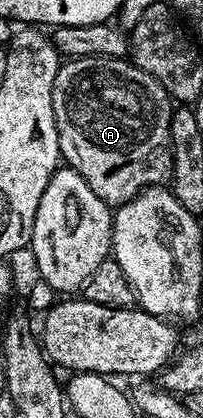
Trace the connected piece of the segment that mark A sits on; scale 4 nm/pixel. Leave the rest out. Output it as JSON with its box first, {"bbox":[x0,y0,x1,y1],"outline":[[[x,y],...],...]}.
{"bbox":[51,55,173,209],"outline":[[[90,55],[89,57],[67,59],[60,62],[59,72],[53,81],[53,101],[51,104],[53,105],[53,117],[57,121],[57,141],[59,142],[59,154],[62,162],[77,173],[81,173],[81,177],[85,177],[85,185],[89,185],[89,189],[93,189],[93,193],[97,193],[97,197],[101,197],[101,201],[105,201],[108,207],[112,209],[120,207],[123,203],[128,203],[133,197],[137,197],[142,191],[146,191],[148,187],[158,187],[170,180],[173,100],[156,79],[149,77],[149,73],[137,69],[134,63],[127,59],[110,59],[104,55]]]}

